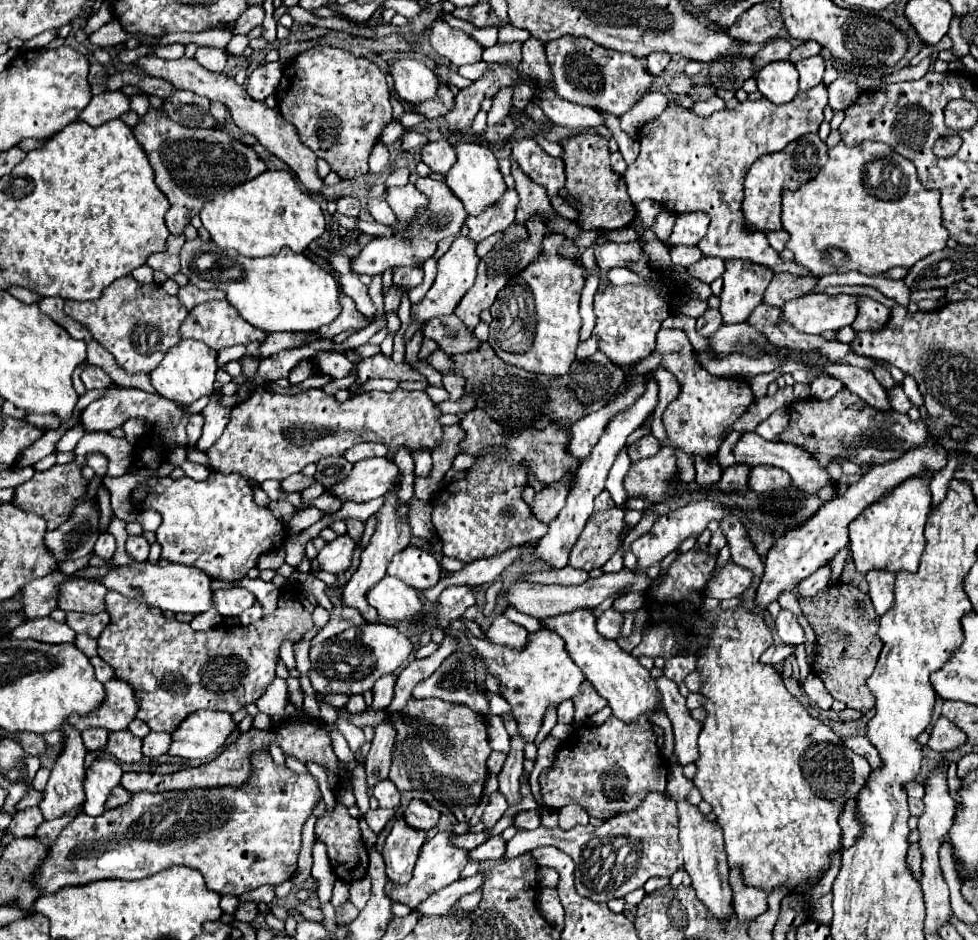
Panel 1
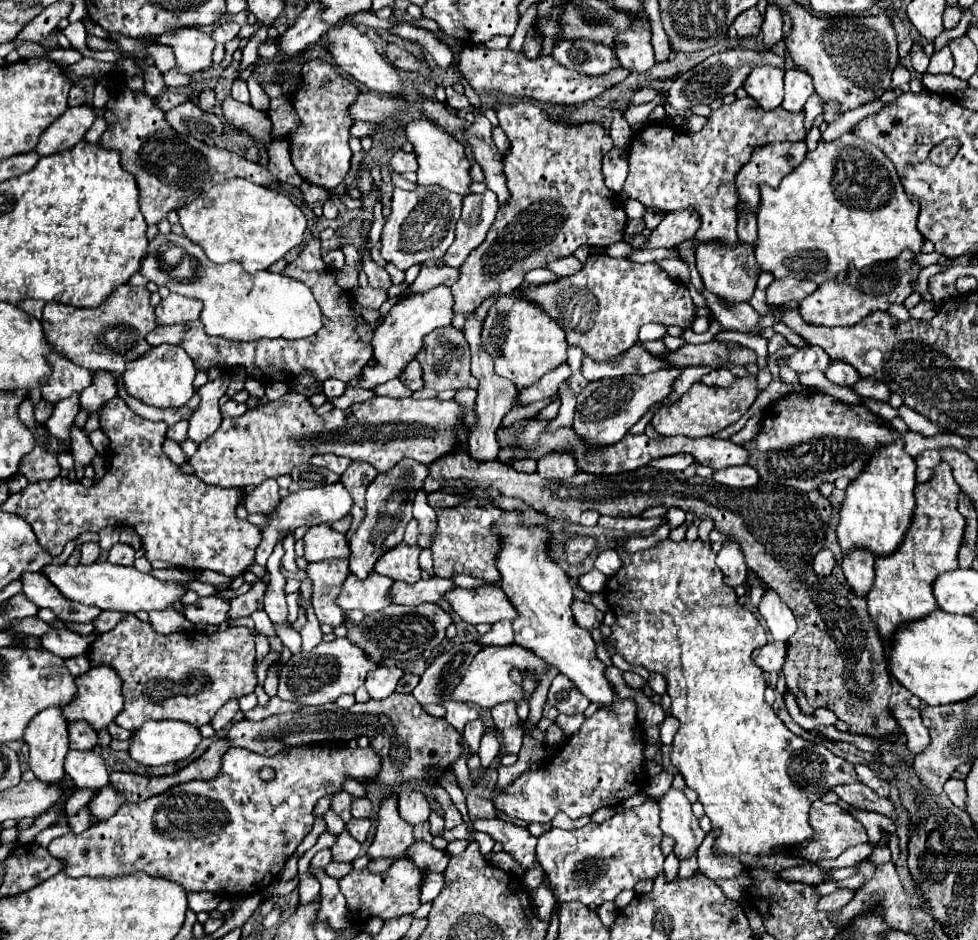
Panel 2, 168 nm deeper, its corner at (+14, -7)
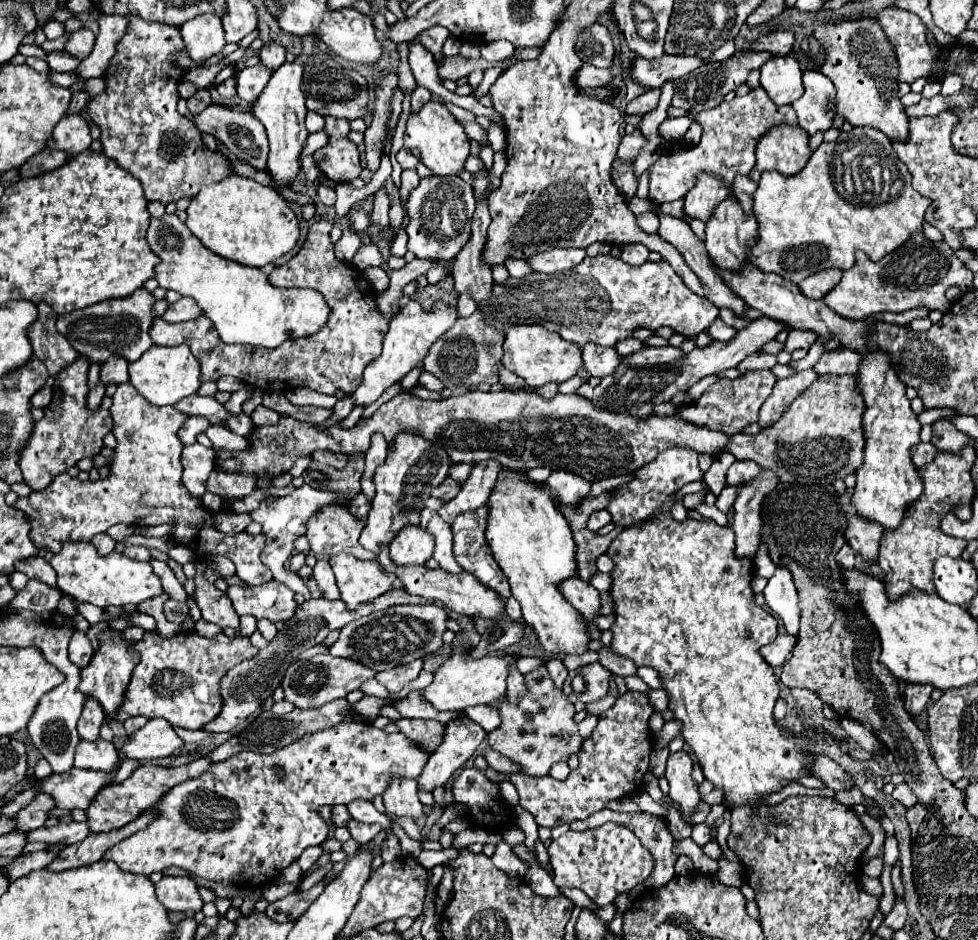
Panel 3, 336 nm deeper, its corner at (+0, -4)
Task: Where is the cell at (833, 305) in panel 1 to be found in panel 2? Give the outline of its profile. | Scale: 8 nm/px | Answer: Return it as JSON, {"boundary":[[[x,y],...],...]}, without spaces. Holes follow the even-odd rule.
{"boundary":[[[903,252],[899,260],[891,260],[885,264],[873,264],[869,268],[857,270],[849,268],[849,274],[845,282],[829,280],[821,284],[811,296],[807,296],[799,304],[799,314],[807,324],[823,326],[823,322],[851,322],[857,324],[857,320],[865,318],[869,312],[887,310],[889,304],[903,304],[903,300],[911,294],[911,282],[917,280],[919,266],[915,264],[915,256],[911,252]]]}

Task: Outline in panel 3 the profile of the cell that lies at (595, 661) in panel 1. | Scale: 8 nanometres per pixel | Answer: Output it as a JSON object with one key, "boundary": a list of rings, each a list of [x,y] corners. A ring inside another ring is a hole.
{"boundary":[[[501,469],[487,499],[487,507],[489,517],[485,539],[491,547],[493,559],[511,585],[513,597],[521,605],[523,619],[537,633],[543,649],[551,653],[585,653],[589,637],[583,617],[565,601],[559,589],[555,589],[559,581],[577,573],[575,541],[567,519],[555,507],[547,489],[529,481],[523,471]]]}

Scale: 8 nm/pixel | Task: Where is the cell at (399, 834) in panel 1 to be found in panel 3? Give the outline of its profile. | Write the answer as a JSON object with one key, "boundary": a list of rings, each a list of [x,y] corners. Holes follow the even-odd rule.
{"boundary":[[[405,777],[391,779],[383,793],[383,803],[389,815],[413,819],[423,817],[423,805],[417,797],[417,783],[413,779]]]}

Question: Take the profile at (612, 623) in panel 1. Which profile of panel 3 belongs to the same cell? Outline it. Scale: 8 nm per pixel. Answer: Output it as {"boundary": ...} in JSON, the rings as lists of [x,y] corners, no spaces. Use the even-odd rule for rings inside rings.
{"boundary":[[[569,577],[565,581],[561,581],[559,591],[563,593],[563,597],[577,609],[581,611],[581,615],[585,615],[589,621],[593,621],[599,615],[599,593],[595,587],[591,587],[589,583],[585,583],[581,577]]]}

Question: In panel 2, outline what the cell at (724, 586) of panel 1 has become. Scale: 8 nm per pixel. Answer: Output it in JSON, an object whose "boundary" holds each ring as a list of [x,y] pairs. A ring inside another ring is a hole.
{"boundary":[[[729,540],[717,554],[717,566],[723,570],[723,582],[731,588],[737,588],[739,584],[745,582],[747,578],[747,564],[741,556],[741,550],[737,548],[737,544],[733,544],[733,540]]]}

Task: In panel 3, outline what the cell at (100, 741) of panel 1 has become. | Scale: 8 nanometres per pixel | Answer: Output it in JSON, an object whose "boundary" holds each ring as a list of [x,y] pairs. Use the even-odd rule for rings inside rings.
{"boundary":[[[87,697],[85,703],[83,703],[83,713],[81,713],[79,723],[77,723],[79,737],[87,739],[87,741],[99,739],[99,727],[101,727],[103,721],[105,721],[103,707],[93,697]]]}

